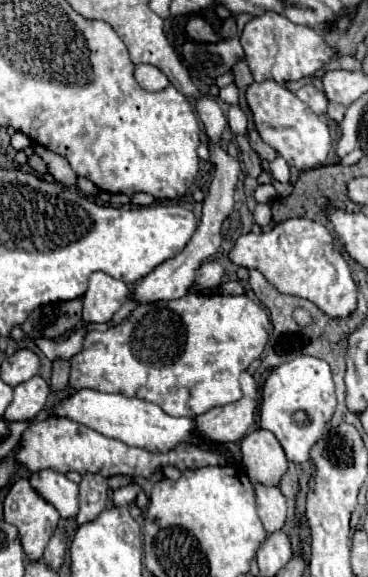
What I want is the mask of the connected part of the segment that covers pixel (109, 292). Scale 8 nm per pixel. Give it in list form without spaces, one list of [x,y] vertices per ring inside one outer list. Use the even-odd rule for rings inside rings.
[[[92,273],[88,291],[84,293],[84,323],[108,323],[120,309],[130,289],[124,281],[118,281],[106,273]]]

